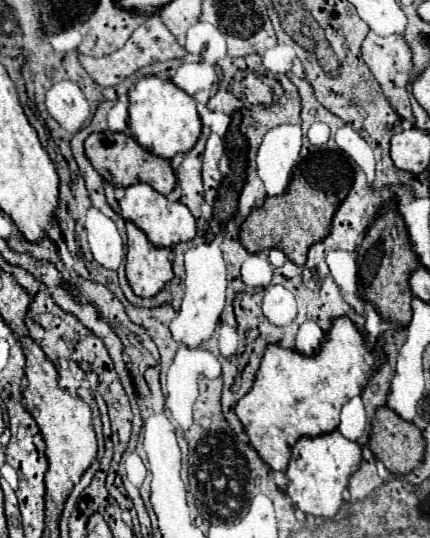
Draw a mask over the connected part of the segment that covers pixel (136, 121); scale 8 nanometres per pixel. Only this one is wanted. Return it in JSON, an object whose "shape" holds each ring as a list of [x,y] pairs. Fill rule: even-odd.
{"shape":[[[145,76],[129,90],[127,124],[131,138],[141,148],[165,160],[171,160],[175,154],[187,154],[201,134],[201,120],[195,108],[195,100],[181,88],[175,88],[171,80],[163,80],[159,76]]]}

